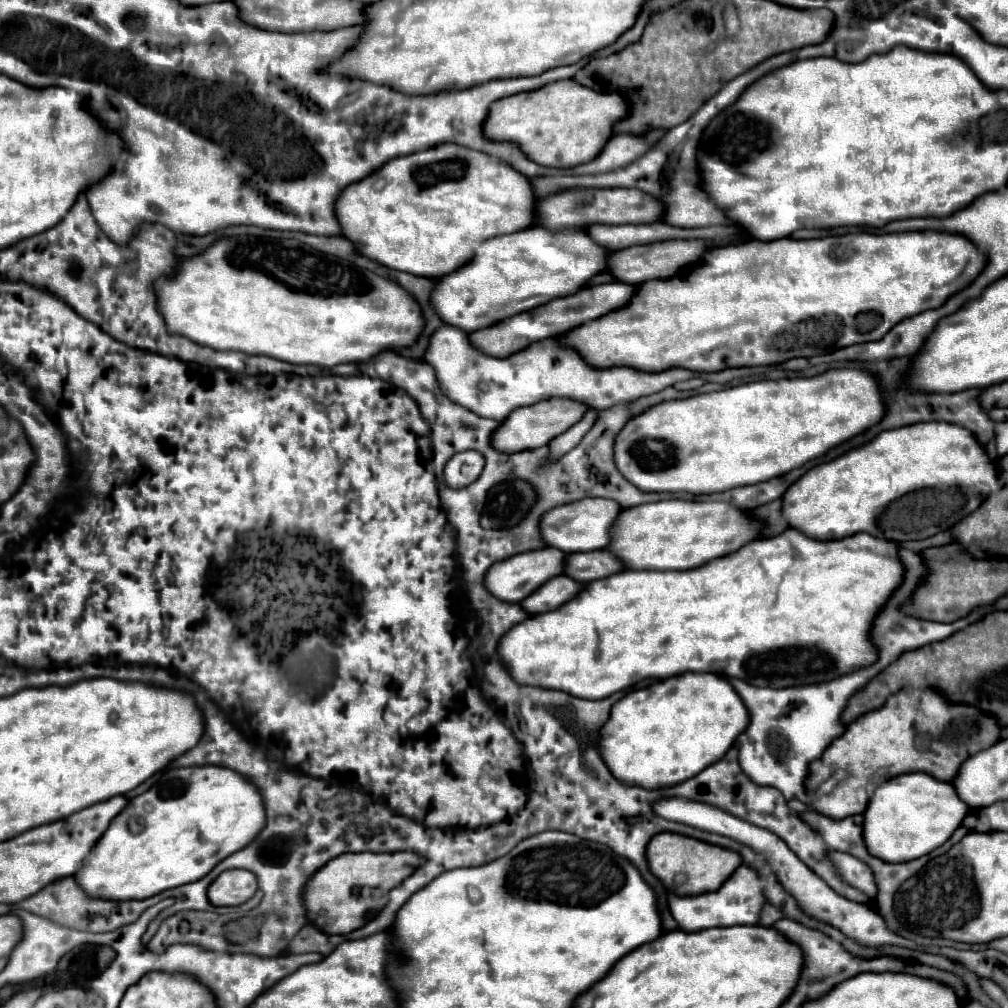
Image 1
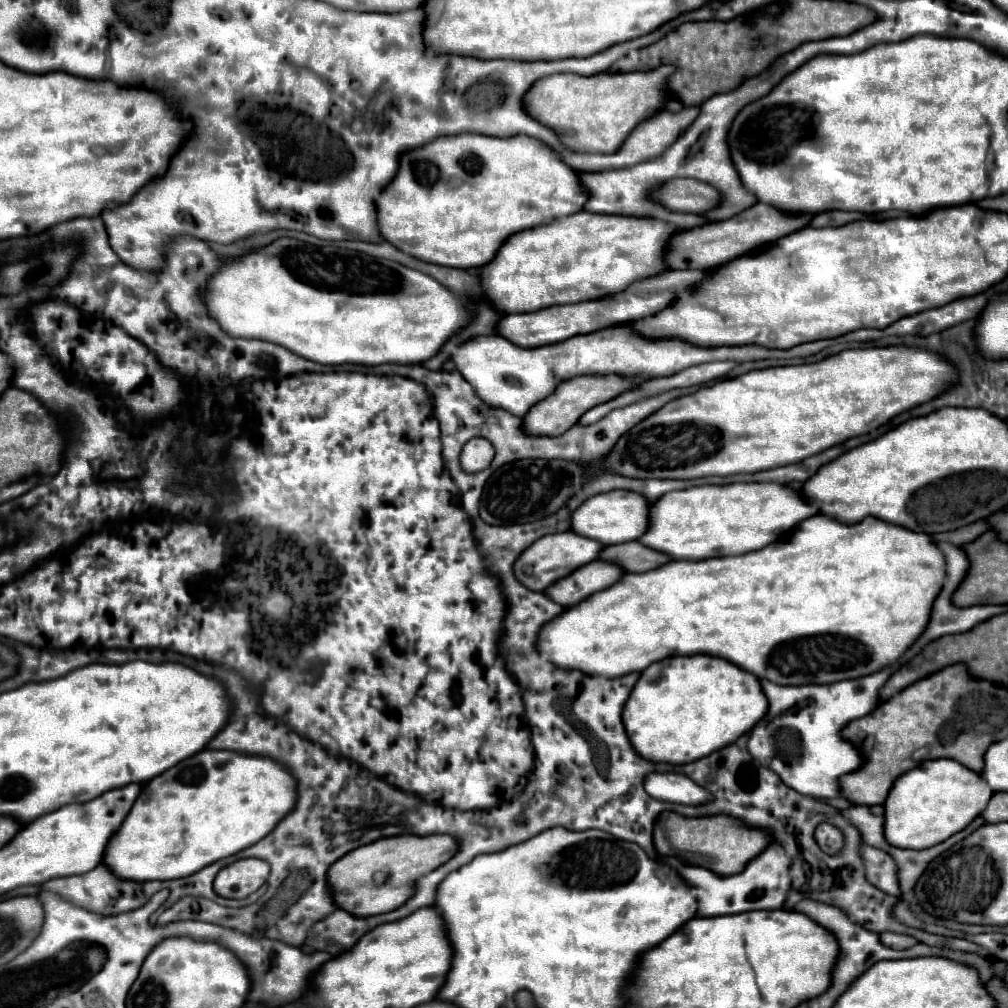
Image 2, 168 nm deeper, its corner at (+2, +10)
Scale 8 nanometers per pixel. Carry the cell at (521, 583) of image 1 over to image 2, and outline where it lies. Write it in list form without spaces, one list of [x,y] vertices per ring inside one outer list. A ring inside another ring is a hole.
[[[574,531],[544,535],[536,543],[532,543],[516,561],[514,573],[520,579],[520,583],[532,591],[546,591],[550,585],[560,581],[560,577],[568,577],[572,571],[576,571],[582,565],[588,565],[590,561],[598,559],[600,549],[604,549],[604,543],[582,537]]]

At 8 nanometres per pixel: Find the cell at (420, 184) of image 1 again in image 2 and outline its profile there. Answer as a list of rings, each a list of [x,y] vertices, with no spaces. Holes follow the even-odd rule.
[[[462,133],[438,137],[402,155],[396,179],[376,199],[378,227],[388,243],[412,257],[446,267],[478,269],[496,257],[510,235],[582,211],[588,201],[586,193],[588,189],[584,189],[580,173],[538,139],[528,135],[500,139],[480,133]]]

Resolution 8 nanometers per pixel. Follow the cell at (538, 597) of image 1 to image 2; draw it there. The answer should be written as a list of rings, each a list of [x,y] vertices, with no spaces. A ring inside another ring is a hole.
[[[592,561],[576,569],[570,577],[560,579],[560,583],[552,585],[546,595],[564,607],[574,607],[590,595],[612,587],[612,581],[620,579],[620,575],[624,575],[620,565],[608,565],[608,561]]]

